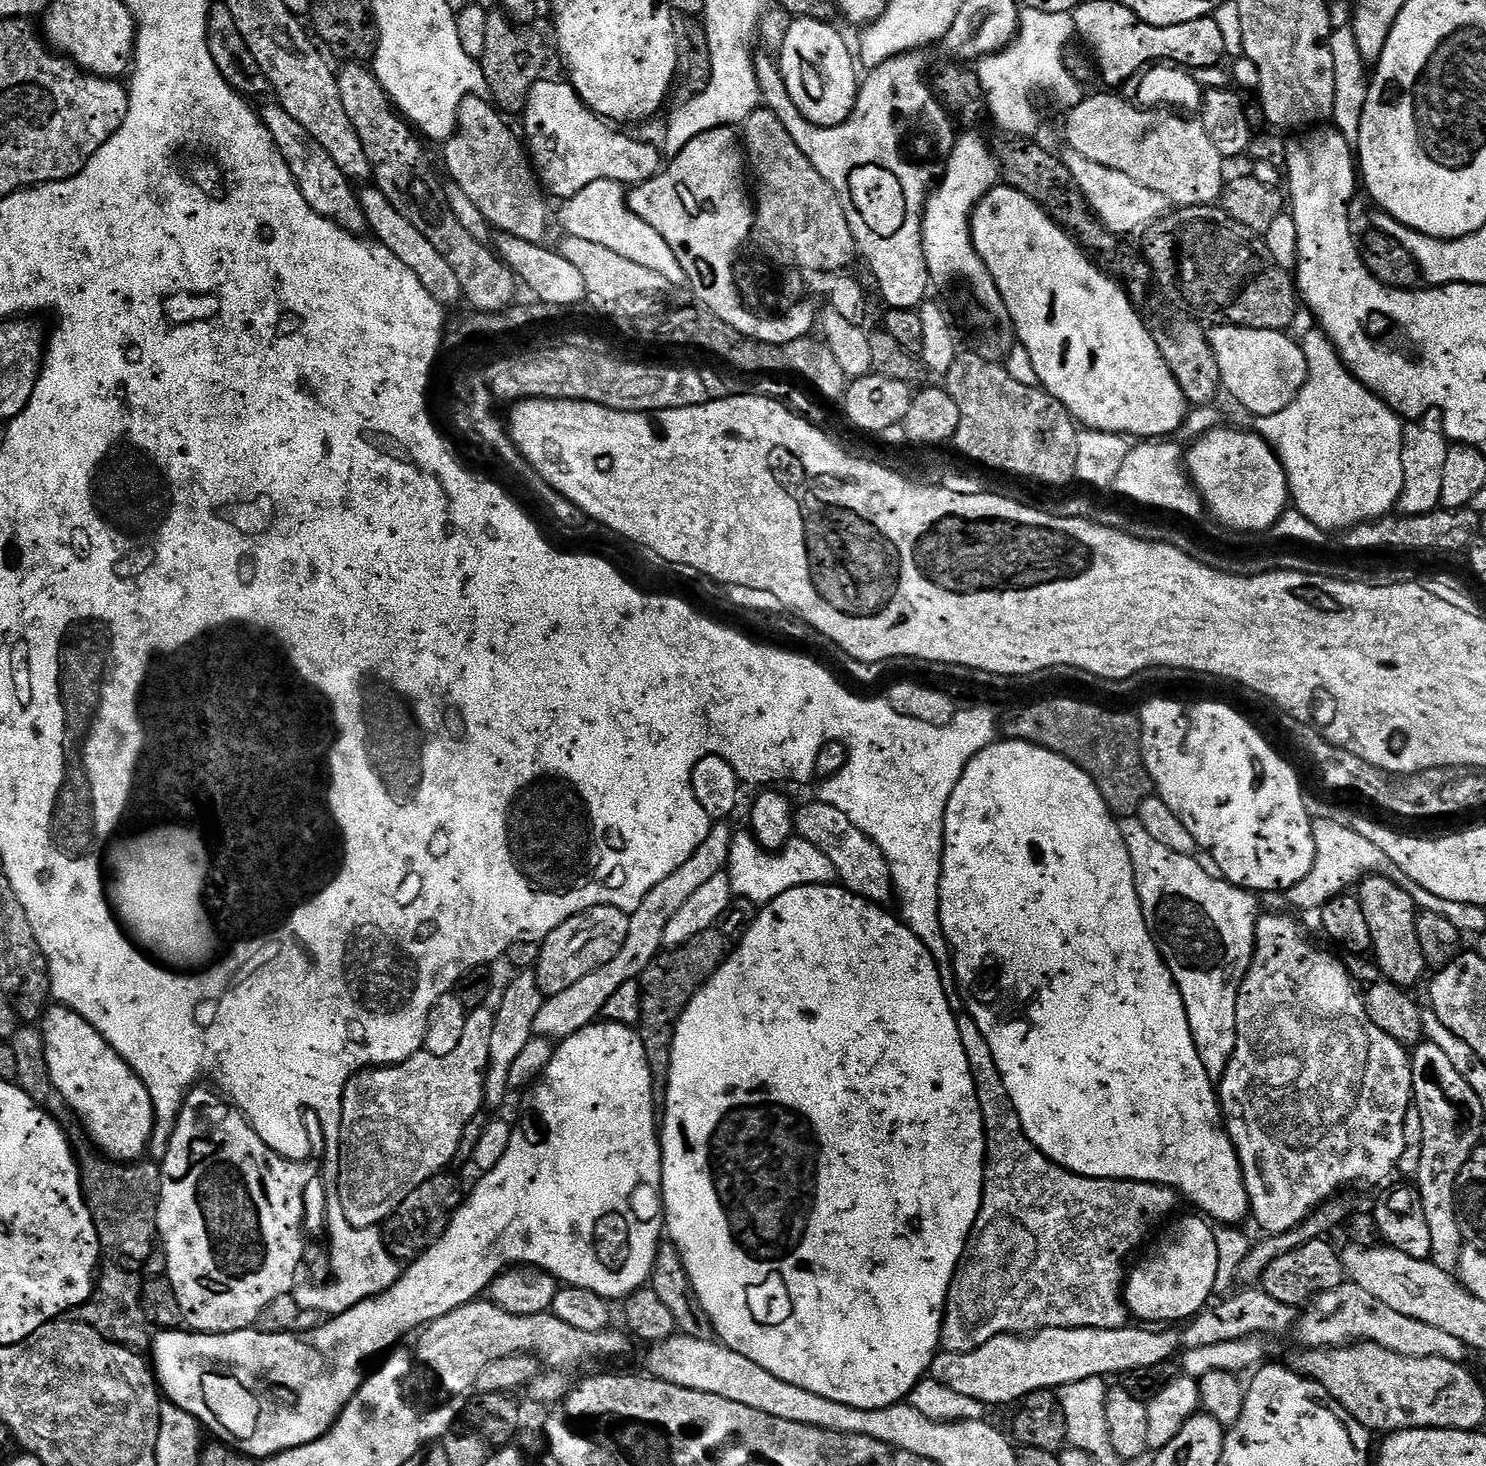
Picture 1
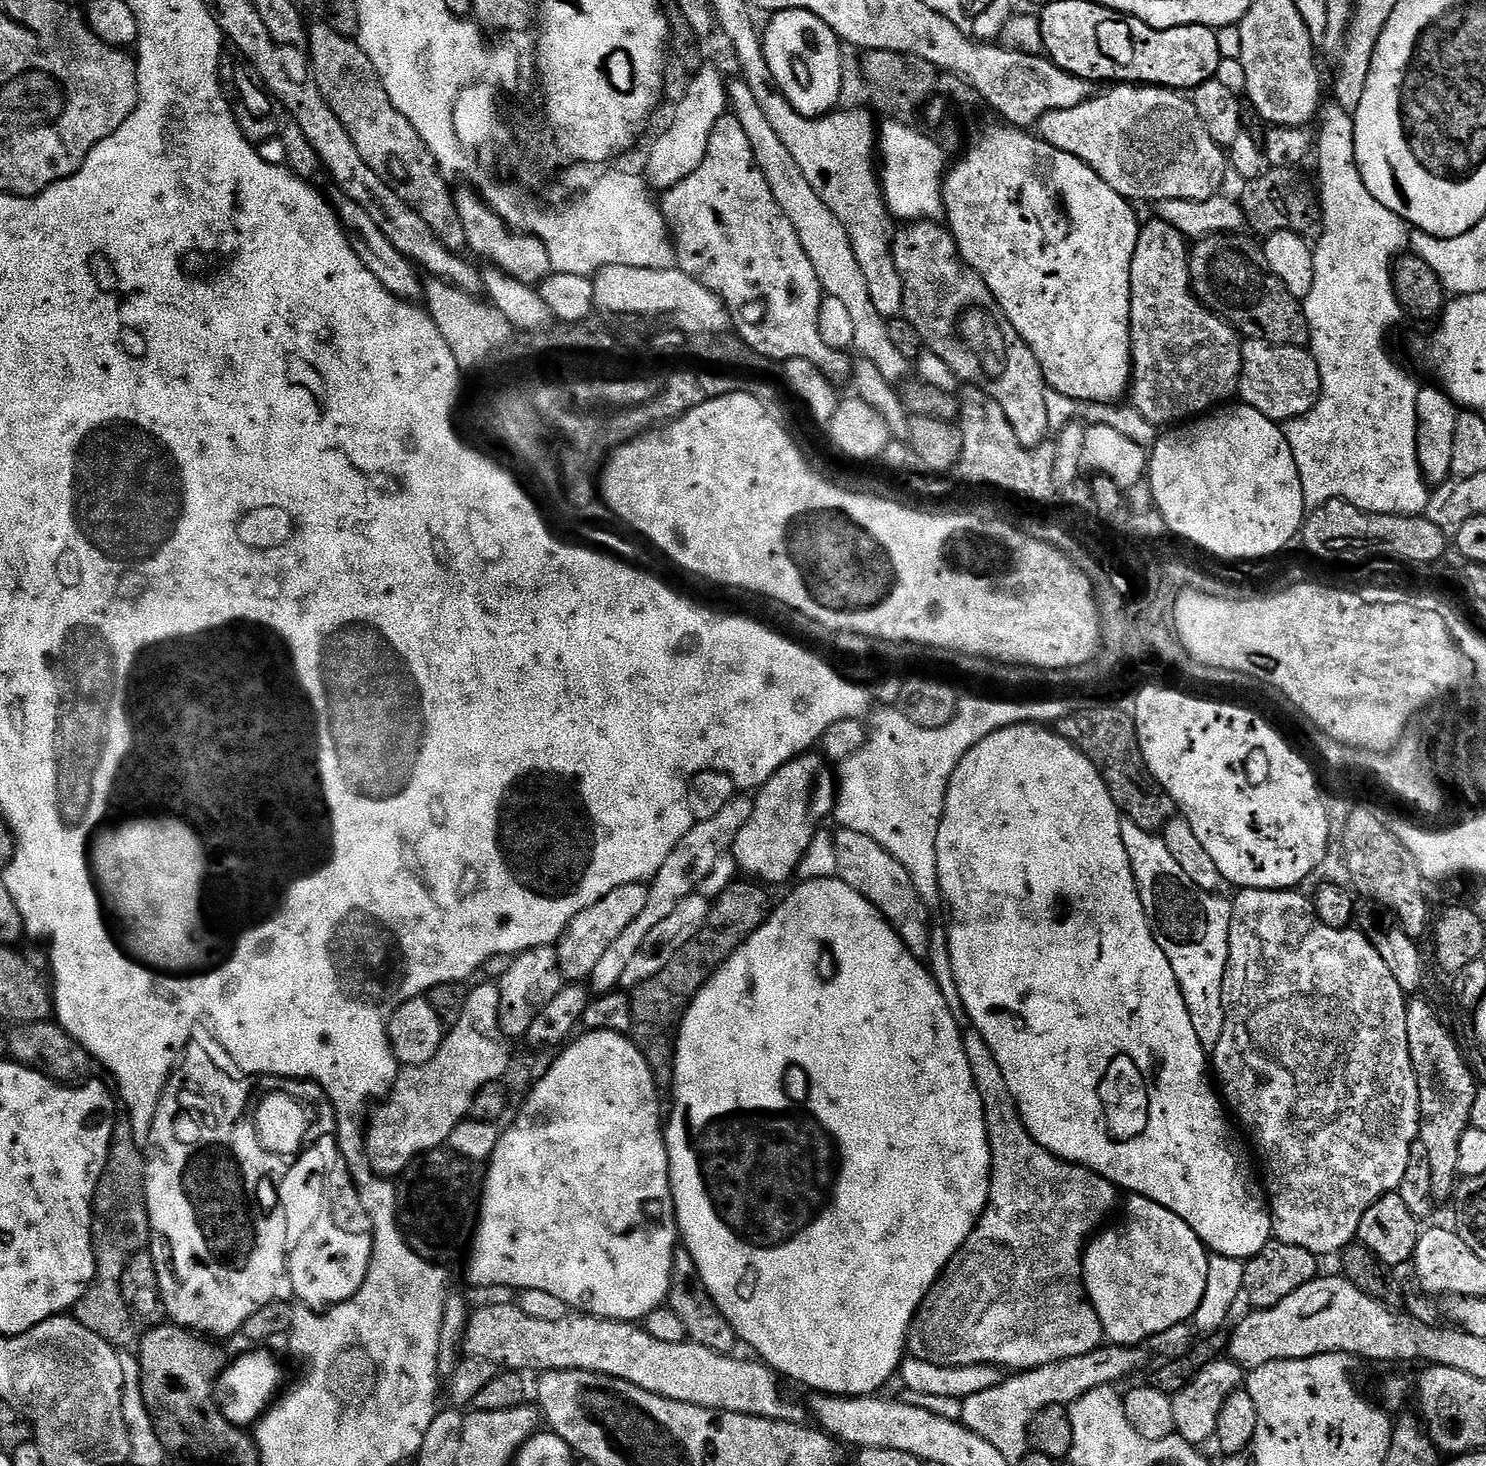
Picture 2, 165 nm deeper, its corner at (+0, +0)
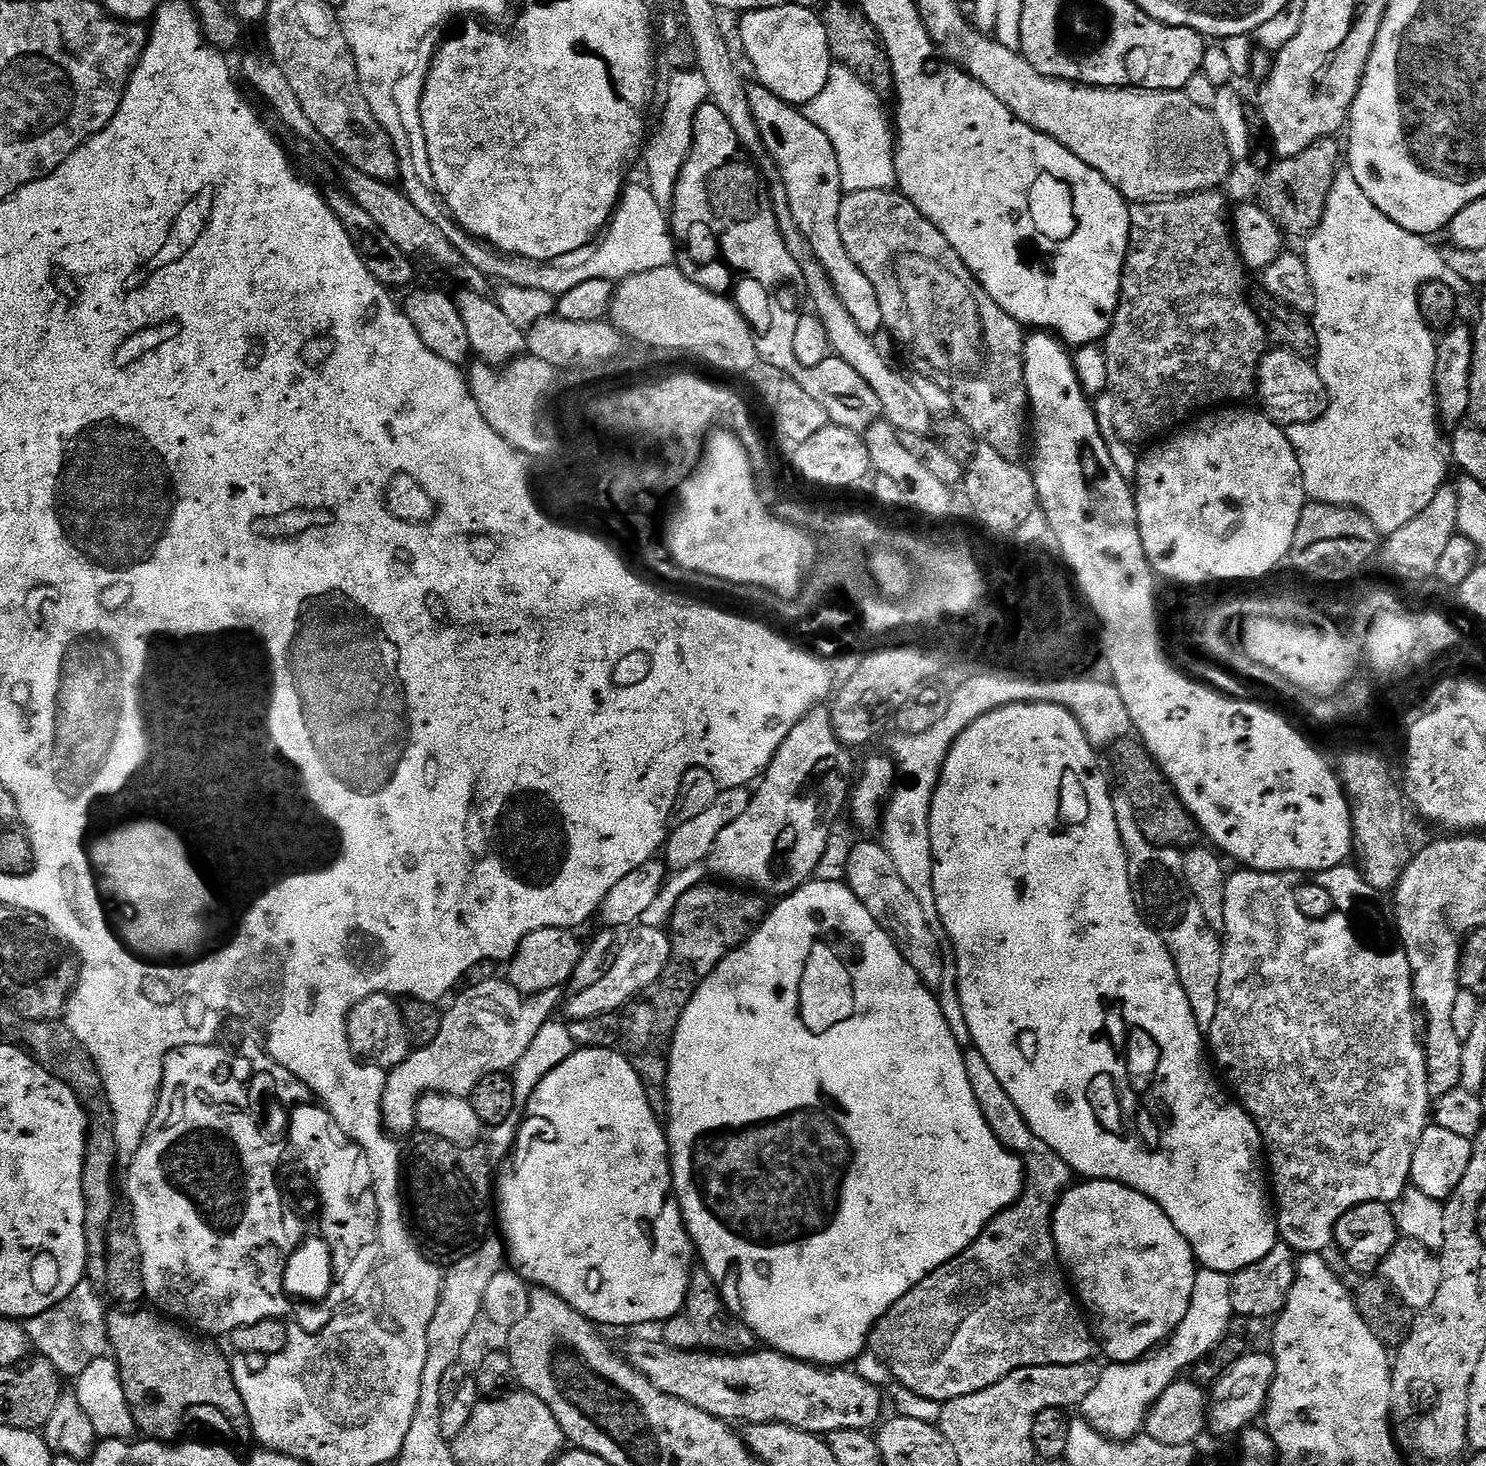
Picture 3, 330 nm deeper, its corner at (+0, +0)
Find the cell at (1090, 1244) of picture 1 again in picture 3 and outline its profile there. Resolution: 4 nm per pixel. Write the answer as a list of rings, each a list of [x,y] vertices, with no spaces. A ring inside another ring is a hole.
[[[975,1046],[969,1047],[967,1051],[965,1051],[964,1061],[966,1062],[966,1074],[970,1078],[970,1086],[978,1098],[978,1106],[982,1106],[982,1114],[986,1118],[990,1130],[994,1130],[994,1134],[1000,1139],[1000,1143],[1005,1144],[1011,1152],[1016,1153],[1016,1155],[1024,1161],[1024,1170],[1026,1173],[1024,1193],[1021,1194],[1020,1199],[1014,1201],[1005,1212],[999,1212],[999,1214],[984,1227],[982,1235],[980,1235],[966,1251],[959,1252],[951,1262],[943,1264],[938,1270],[934,1270],[930,1273],[922,1282],[918,1282],[918,1286],[911,1288],[909,1292],[907,1292],[906,1295],[874,1325],[870,1337],[870,1350],[879,1358],[881,1364],[888,1367],[888,1371],[892,1373],[897,1385],[900,1383],[902,1387],[909,1388],[914,1395],[921,1396],[924,1400],[940,1400],[939,1402],[947,1402],[954,1398],[962,1398],[966,1394],[974,1394],[978,1390],[986,1390],[990,1386],[997,1384],[1000,1380],[1004,1380],[1011,1372],[1017,1372],[1023,1368],[1086,1364],[1093,1359],[1092,1348],[1094,1352],[1094,1333],[1090,1327],[1089,1321],[1086,1319],[1085,1313],[1082,1311],[1081,1305],[1078,1303],[1078,1297],[1075,1291],[1070,1287],[1068,1268],[1058,1263],[1056,1243],[1052,1237],[1052,1212],[1055,1210],[1057,1202],[1060,1201],[1060,1195],[1073,1183],[1073,1170],[1057,1152],[1050,1150],[1050,1146],[1046,1146],[1046,1142],[1042,1142],[1042,1138],[1038,1138],[1030,1129],[1028,1129],[1028,1124],[1022,1118],[1018,1106],[1014,1106],[1010,1094],[1006,1094],[1006,1090],[1002,1088],[1002,1082],[998,1082],[998,1078],[994,1076],[994,1070],[990,1070],[986,1058],[982,1058],[982,1054]]]

